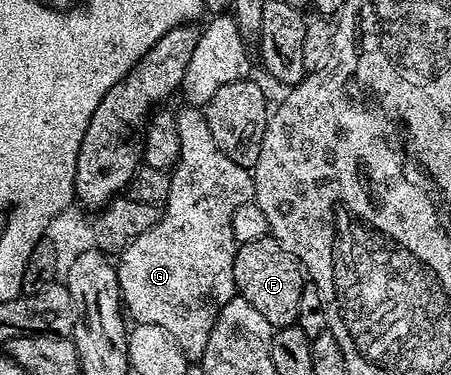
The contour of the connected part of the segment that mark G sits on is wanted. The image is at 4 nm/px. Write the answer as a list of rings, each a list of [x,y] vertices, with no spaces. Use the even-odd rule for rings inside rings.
[[[183,107],[175,110],[174,116],[180,140],[180,157],[171,170],[172,186],[168,200],[162,206],[160,222],[150,231],[142,231],[118,255],[115,262],[120,296],[127,316],[133,322],[145,325],[154,323],[170,333],[174,343],[182,349],[189,359],[204,356],[210,331],[226,303],[237,296],[234,283],[234,259],[237,244],[232,230],[234,211],[256,196],[256,188],[249,170],[242,168],[230,155],[222,155],[218,143],[210,135],[203,112],[196,107]]]

